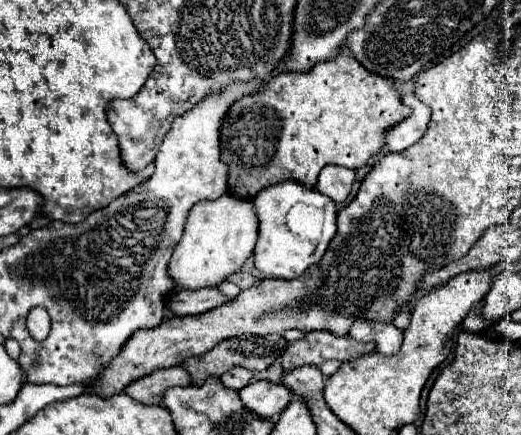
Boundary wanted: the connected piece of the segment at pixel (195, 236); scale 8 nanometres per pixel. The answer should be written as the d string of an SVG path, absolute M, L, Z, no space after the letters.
M224 194L220 200L214 202L198 202L190 210L184 236L174 248L172 260L168 264L168 276L172 276L174 280L174 290L180 292L220 286L252 256L256 238L258 218L254 214L252 202L238 200L230 194Z

